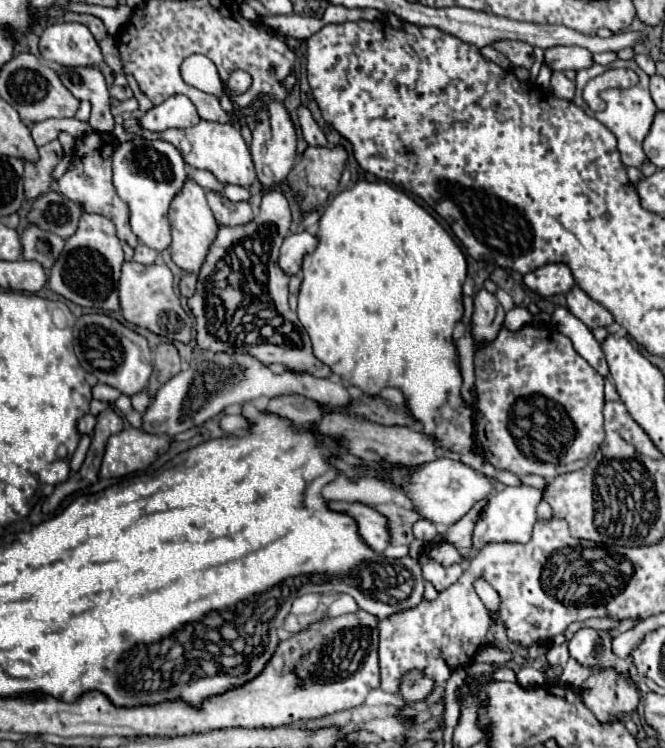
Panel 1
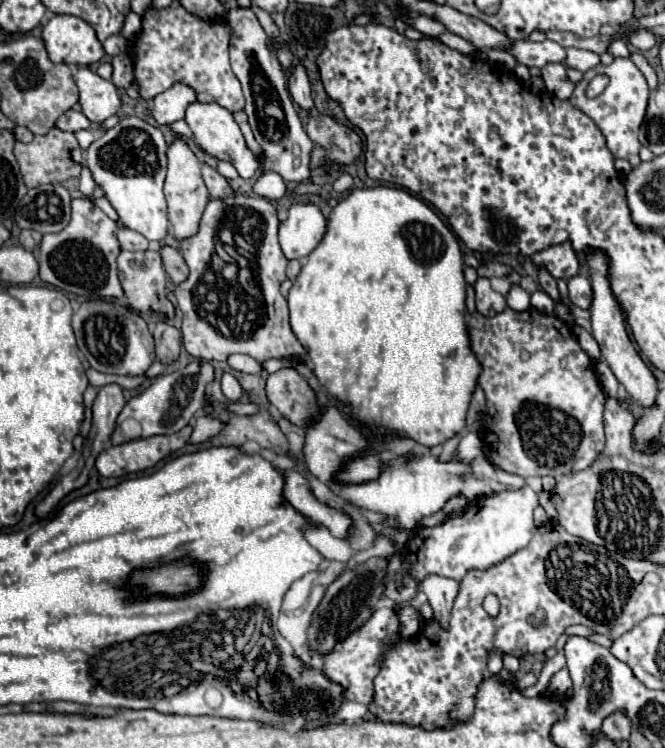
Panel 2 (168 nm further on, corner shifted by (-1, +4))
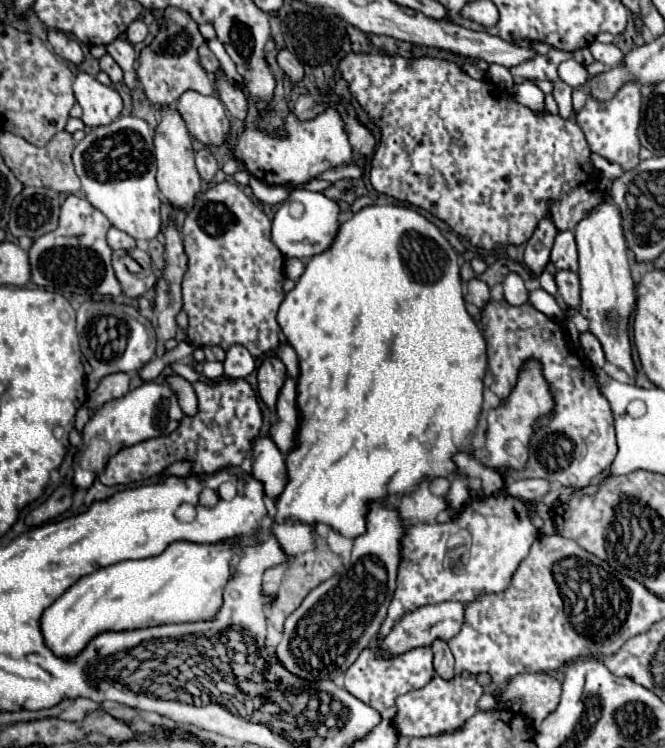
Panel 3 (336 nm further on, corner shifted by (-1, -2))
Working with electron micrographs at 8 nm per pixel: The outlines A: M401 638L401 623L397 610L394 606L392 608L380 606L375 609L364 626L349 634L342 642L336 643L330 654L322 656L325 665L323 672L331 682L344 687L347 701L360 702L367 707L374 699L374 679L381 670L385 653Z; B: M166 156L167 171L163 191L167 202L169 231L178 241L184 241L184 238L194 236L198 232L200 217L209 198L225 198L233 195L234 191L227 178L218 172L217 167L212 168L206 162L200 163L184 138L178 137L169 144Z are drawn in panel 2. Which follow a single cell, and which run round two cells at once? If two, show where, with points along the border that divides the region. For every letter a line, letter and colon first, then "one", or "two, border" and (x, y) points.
A: one
B: two, border (201, 164), (200, 175), (211, 197)

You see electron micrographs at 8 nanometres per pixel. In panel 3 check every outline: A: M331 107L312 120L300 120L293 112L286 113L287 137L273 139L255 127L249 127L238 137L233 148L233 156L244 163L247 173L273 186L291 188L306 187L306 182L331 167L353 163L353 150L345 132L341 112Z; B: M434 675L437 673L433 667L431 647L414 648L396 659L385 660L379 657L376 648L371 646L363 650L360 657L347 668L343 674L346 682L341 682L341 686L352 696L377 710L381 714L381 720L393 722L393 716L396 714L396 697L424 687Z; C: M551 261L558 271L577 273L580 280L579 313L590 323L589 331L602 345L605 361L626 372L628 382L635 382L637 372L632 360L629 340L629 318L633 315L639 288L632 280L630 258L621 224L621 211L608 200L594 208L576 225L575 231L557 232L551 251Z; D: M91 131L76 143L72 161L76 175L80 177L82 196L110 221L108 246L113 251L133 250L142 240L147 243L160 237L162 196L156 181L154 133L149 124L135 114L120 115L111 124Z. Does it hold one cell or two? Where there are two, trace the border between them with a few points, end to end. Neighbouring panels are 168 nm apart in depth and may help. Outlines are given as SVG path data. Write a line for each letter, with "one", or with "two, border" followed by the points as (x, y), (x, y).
A: one
B: one
C: two, border (574, 231), (574, 241), (578, 257), (578, 273)
D: two, border (111, 227), (118, 227), (125, 231), (138, 243)

